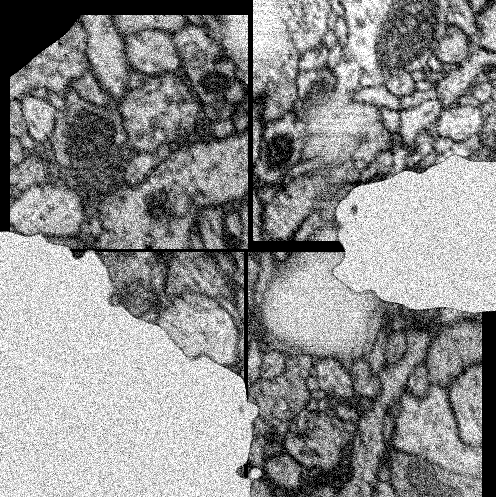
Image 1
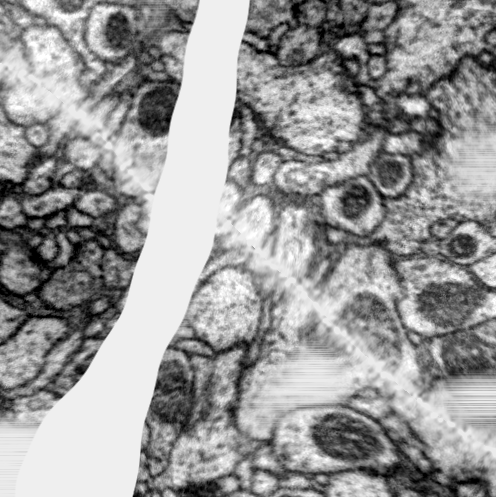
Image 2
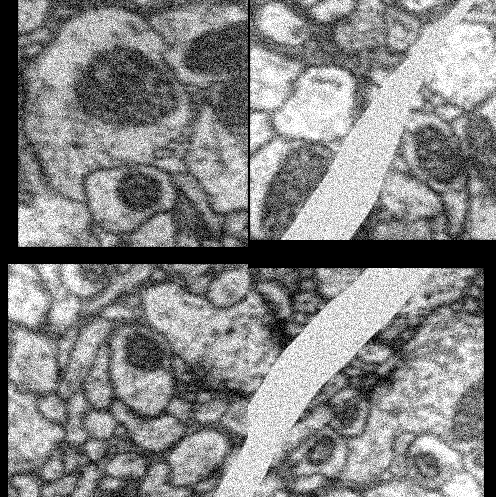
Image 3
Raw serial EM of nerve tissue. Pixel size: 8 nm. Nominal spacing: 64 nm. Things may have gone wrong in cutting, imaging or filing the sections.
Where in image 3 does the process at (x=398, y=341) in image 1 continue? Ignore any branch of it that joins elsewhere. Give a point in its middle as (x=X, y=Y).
(x=99, y=424)

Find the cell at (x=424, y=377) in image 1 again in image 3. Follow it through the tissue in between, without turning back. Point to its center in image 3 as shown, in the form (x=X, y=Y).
(x=54, y=409)

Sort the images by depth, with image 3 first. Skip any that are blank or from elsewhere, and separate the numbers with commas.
3, 2, 1

